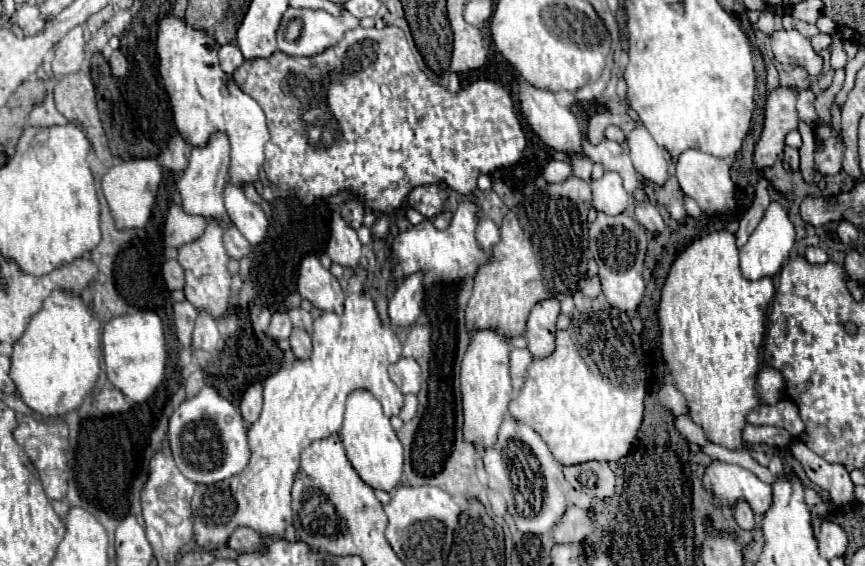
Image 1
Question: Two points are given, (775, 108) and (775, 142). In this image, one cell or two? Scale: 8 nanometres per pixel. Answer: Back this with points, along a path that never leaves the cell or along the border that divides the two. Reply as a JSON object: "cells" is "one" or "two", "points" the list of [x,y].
{"cells":"one","points":[[775,125]]}

